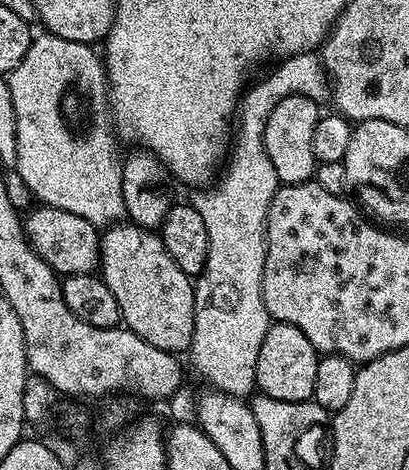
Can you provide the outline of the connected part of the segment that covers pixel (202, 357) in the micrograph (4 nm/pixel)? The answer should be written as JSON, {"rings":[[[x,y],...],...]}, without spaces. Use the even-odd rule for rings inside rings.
{"rings":[[[297,52],[277,64],[270,76],[245,89],[228,159],[216,183],[195,191],[198,193],[192,197],[194,209],[204,218],[204,230],[208,230],[208,262],[194,285],[194,329],[188,352],[194,355],[195,370],[213,391],[239,398],[255,391],[256,358],[272,323],[264,306],[262,279],[266,219],[280,181],[274,168],[258,168],[264,126],[284,98],[303,96],[322,102],[328,96],[326,70],[314,52]]]}

